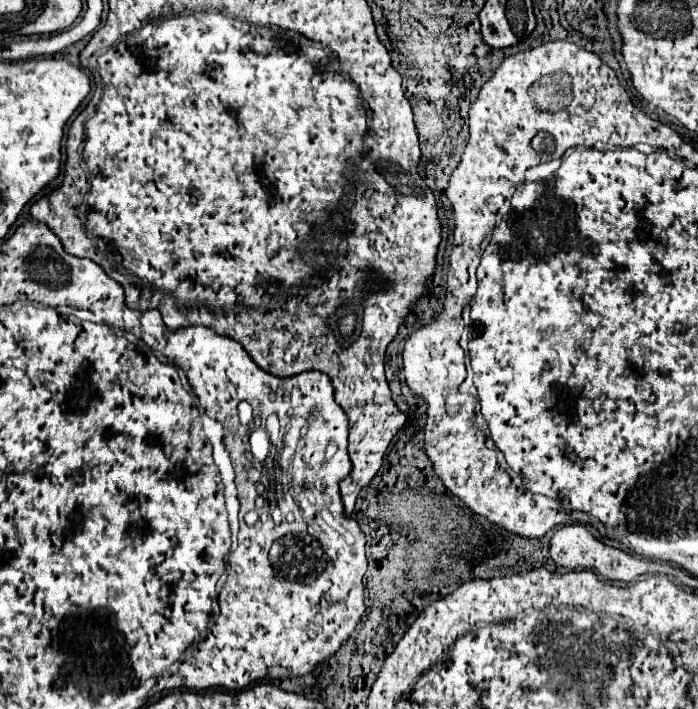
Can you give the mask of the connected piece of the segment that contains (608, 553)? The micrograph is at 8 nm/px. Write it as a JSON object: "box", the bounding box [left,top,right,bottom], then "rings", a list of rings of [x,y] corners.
{"box":[550,524,662,582],"rings":[[[568,524],[554,532],[554,536],[550,538],[550,558],[556,562],[556,566],[570,568],[570,570],[574,570],[576,566],[578,568],[594,568],[594,570],[598,570],[598,574],[606,576],[608,580],[612,580],[612,576],[614,576],[620,582],[630,582],[642,574],[656,574],[662,570],[662,564],[638,560],[618,548],[602,544],[580,524]]]}

